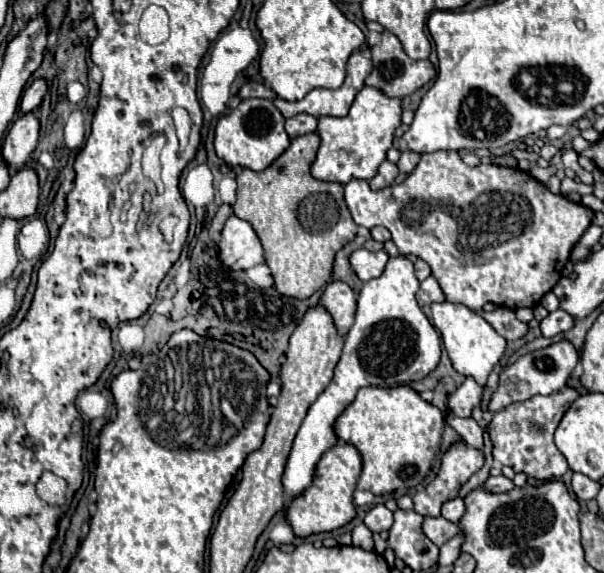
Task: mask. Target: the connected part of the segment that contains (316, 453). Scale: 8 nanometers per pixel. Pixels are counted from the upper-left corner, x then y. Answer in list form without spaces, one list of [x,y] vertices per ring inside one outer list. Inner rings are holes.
[[[405,255],[389,257],[381,277],[363,285],[357,299],[355,323],[349,329],[343,345],[341,359],[335,367],[335,375],[327,389],[309,407],[307,417],[293,441],[293,449],[283,473],[283,489],[289,499],[297,497],[313,481],[313,469],[319,457],[337,445],[333,423],[341,411],[355,399],[357,391],[367,385],[397,387],[409,381],[419,381],[429,375],[441,357],[441,339],[429,319],[423,315],[415,301],[419,281],[413,271],[413,263]]]

